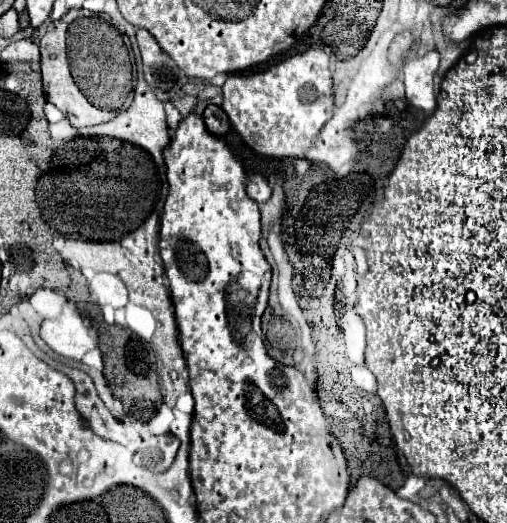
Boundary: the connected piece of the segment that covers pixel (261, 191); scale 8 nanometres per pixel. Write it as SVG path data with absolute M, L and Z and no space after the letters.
M259 173L247 175L247 189L245 191L257 203L265 203L271 197L271 187L269 187L267 179L263 175L259 175Z

